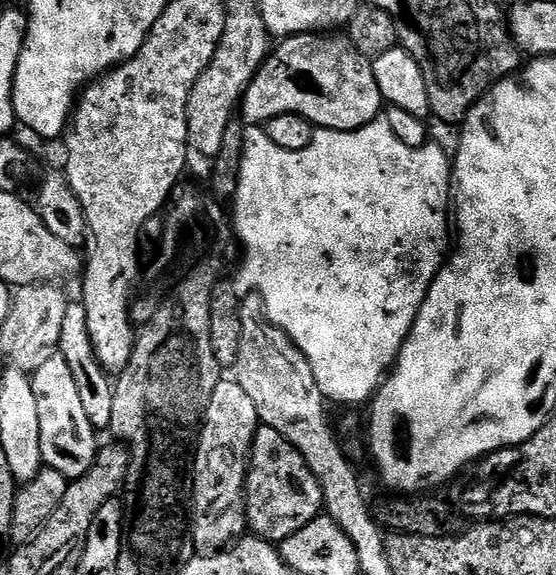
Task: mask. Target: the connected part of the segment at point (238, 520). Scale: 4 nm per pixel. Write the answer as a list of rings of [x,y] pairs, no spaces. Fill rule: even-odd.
[[[222,379],[211,395],[191,465],[191,533],[203,544],[213,545],[209,547],[228,546],[246,532],[245,474],[258,428],[255,403],[247,391],[235,379]]]

